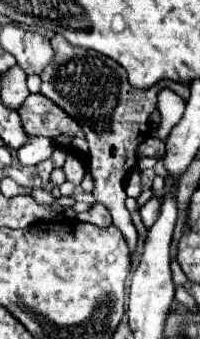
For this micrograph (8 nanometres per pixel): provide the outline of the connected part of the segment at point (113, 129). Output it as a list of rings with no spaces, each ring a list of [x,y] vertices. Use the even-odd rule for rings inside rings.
[[[55,35],[51,39],[51,47],[55,51],[53,61],[41,71],[41,89],[39,93],[45,95],[47,99],[51,99],[55,105],[59,105],[69,117],[73,117],[81,129],[85,131],[87,143],[89,143],[89,167],[91,167],[91,175],[95,179],[95,189],[93,189],[93,197],[107,205],[107,209],[111,211],[113,217],[113,225],[121,229],[123,237],[129,243],[129,249],[135,249],[137,243],[137,231],[135,225],[131,221],[131,215],[125,207],[125,191],[123,191],[123,179],[127,177],[127,171],[131,171],[137,163],[137,145],[141,143],[141,139],[145,139],[145,135],[149,135],[149,115],[157,109],[157,93],[163,89],[163,85],[155,85],[147,91],[135,91],[129,81],[127,81],[127,73],[123,71],[123,67],[119,67],[119,63],[115,63],[113,59],[99,55],[97,51],[91,49],[83,49],[83,47],[75,47],[71,43],[67,43],[67,39],[63,39],[63,35]]]

